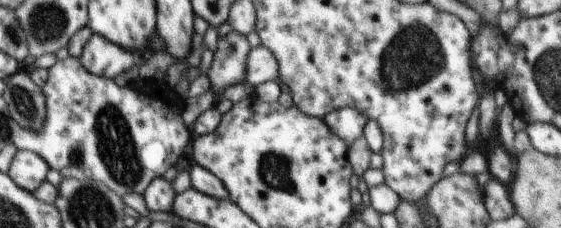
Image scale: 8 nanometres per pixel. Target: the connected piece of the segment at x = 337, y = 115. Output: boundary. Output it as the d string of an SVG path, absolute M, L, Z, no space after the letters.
M344 107L332 111L323 119L329 129L348 144L364 137L364 129L369 120L368 115L356 107Z

